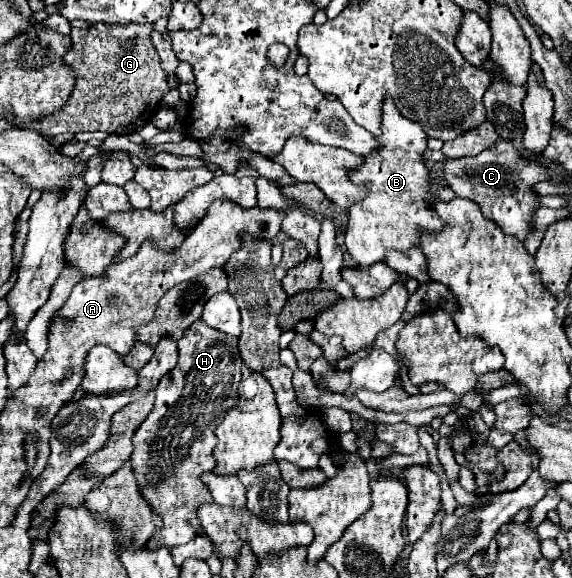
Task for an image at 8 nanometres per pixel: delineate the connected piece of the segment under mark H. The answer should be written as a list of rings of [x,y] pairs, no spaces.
[[[201,319],[193,323],[185,335],[177,343],[179,347],[179,361],[173,371],[169,371],[159,387],[155,389],[155,407],[147,415],[147,419],[141,423],[133,437],[133,475],[137,475],[137,483],[141,487],[141,495],[149,499],[149,505],[161,515],[163,519],[163,537],[151,539],[147,543],[147,549],[157,547],[177,547],[189,543],[197,533],[199,521],[197,521],[197,507],[201,503],[213,501],[207,485],[201,481],[201,473],[213,469],[213,447],[217,443],[215,427],[225,417],[225,411],[237,403],[237,385],[241,381],[241,367],[243,359],[237,347],[237,337],[229,337],[221,331],[213,331],[211,327],[205,327]]]

